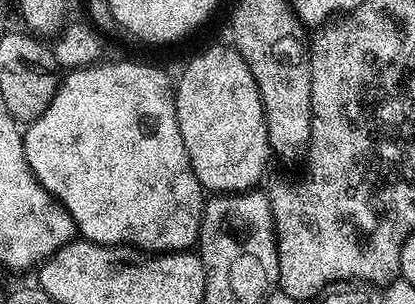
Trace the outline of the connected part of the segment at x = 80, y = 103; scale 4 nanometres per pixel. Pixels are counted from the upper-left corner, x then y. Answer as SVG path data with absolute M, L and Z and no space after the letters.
M112 60L109 64L105 62L97 62L94 64L86 65L84 68L71 69L61 79L58 90L54 94L54 98L50 102L50 106L46 106L46 110L37 120L31 121L23 129L22 135L24 137L24 157L28 163L28 169L32 172L32 175L36 177L36 183L40 187L46 189L53 198L57 200L59 204L64 205L65 210L70 214L70 218L76 224L76 231L85 240L92 240L95 244L127 244L133 248L138 248L146 252L153 254L157 252L182 252L191 249L193 245L197 243L200 232L200 219L203 217L203 210L206 201L205 189L201 188L198 178L194 174L194 170L190 166L190 158L186 154L186 146L182 142L182 134L180 133L180 127L178 126L178 118L176 117L176 97L174 95L174 80L167 76L160 68L155 68L152 64L135 64L132 60Z

